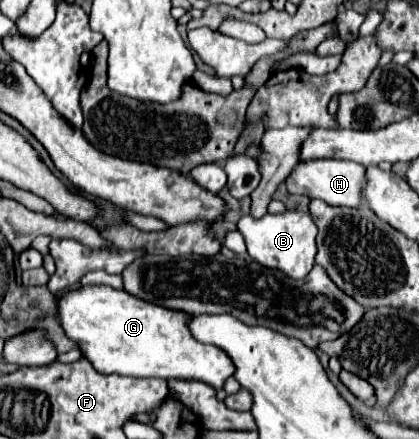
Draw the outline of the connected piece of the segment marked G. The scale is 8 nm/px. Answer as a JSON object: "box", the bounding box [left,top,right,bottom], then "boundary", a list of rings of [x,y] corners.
{"box":[60,287,234,389],"boundary":[[[80,287],[60,297],[60,323],[70,339],[78,343],[84,357],[100,373],[116,373],[130,377],[158,377],[158,379],[182,379],[182,381],[202,381],[214,389],[222,389],[226,379],[234,375],[234,363],[226,351],[216,345],[206,345],[194,339],[190,331],[190,313],[178,309],[166,309],[162,305],[152,305],[148,301],[136,299],[124,289],[114,287]]]}

